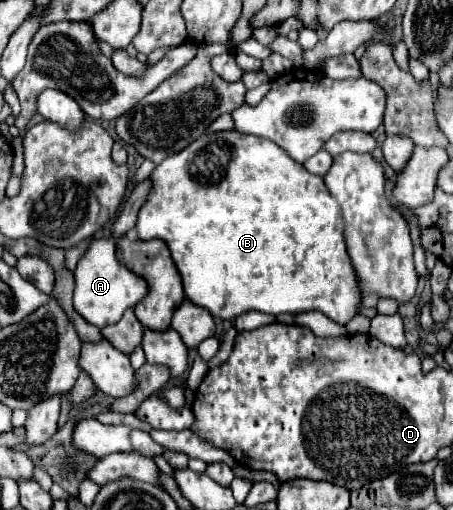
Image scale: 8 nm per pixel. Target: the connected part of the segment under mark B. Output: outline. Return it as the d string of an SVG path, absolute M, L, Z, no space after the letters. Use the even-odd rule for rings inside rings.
M235 129L231 131L221 131L221 133L207 133L193 141L189 147L179 151L173 157L167 157L161 165L155 167L151 173L153 179L153 191L149 195L149 201L141 207L139 211L139 221L137 221L137 237L139 239L163 239L173 255L173 261L183 277L183 287L185 295L189 301L195 305L201 305L211 311L213 317L221 319L235 319L241 313L255 310L269 315L279 315L279 313L305 313L311 309L319 309L325 313L329 319L333 319L339 325L347 325L357 313L361 305L361 285L357 283L357 273L353 273L353 265L347 255L347 245L345 245L345 235L343 235L343 217L341 217L341 207L339 203L331 197L329 189L325 187L325 181L319 175L309 173L301 163L293 161L279 145L275 145L269 139L259 139L255 135L243 135ZM227 303L225 311L221 311L221 305Z

